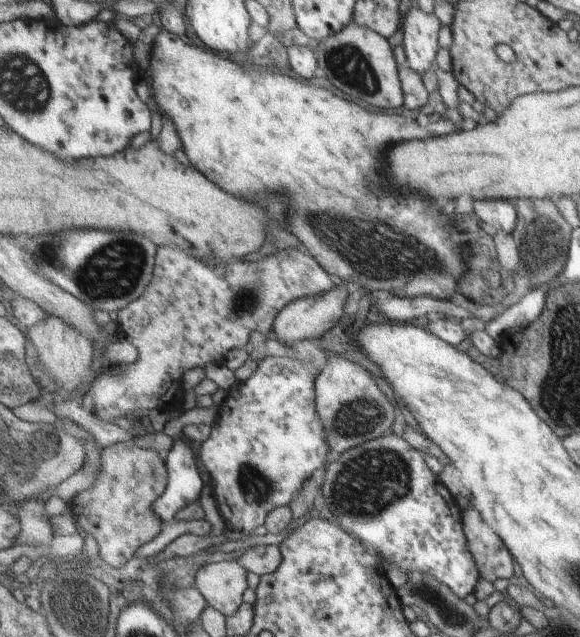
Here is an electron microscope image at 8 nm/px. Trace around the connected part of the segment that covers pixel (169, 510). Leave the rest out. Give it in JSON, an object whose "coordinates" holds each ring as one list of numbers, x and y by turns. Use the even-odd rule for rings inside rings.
{"coordinates":[[184,438,175,440,174,447,167,456,165,464,168,485,166,491,152,505,154,513,159,514,164,523,170,521,174,514,186,505,194,501,198,503,205,485,196,465,196,455,190,446,192,440]]}

